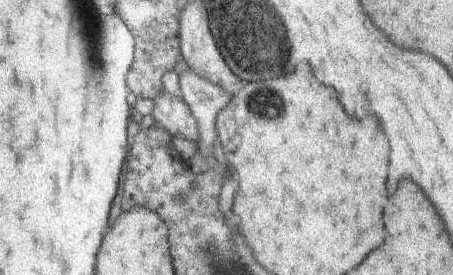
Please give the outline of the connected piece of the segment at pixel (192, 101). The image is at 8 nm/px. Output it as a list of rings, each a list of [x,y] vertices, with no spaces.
[[[189,69],[179,77],[179,93],[182,101],[188,107],[191,115],[197,124],[197,133],[199,139],[197,140],[197,153],[204,158],[213,156],[213,146],[218,141],[215,122],[217,116],[229,105],[231,101],[231,93],[223,89],[215,82],[210,82],[205,76],[199,75],[195,70]]]

